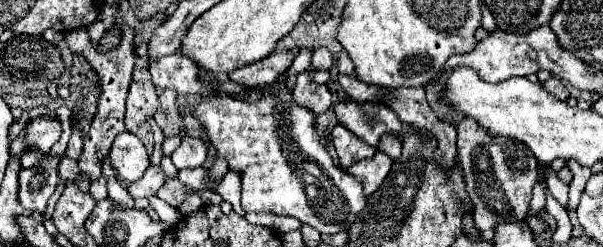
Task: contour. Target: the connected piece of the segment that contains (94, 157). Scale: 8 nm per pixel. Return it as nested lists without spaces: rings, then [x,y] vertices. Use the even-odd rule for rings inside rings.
[[[121,21],[121,29],[123,29],[123,39],[121,45],[109,53],[101,53],[94,48],[87,31],[87,28],[75,29],[65,33],[65,41],[69,43],[73,53],[83,55],[95,69],[95,73],[99,75],[99,83],[101,83],[101,97],[99,97],[99,107],[97,107],[97,115],[91,123],[91,131],[85,135],[85,149],[79,157],[79,169],[89,175],[91,181],[95,181],[101,175],[101,163],[105,159],[105,155],[109,153],[109,145],[113,143],[113,137],[117,137],[117,133],[125,131],[125,99],[127,99],[127,91],[129,91],[129,83],[131,83],[131,73],[133,73],[133,63],[135,63],[135,41],[133,41],[133,29],[125,27]]]

